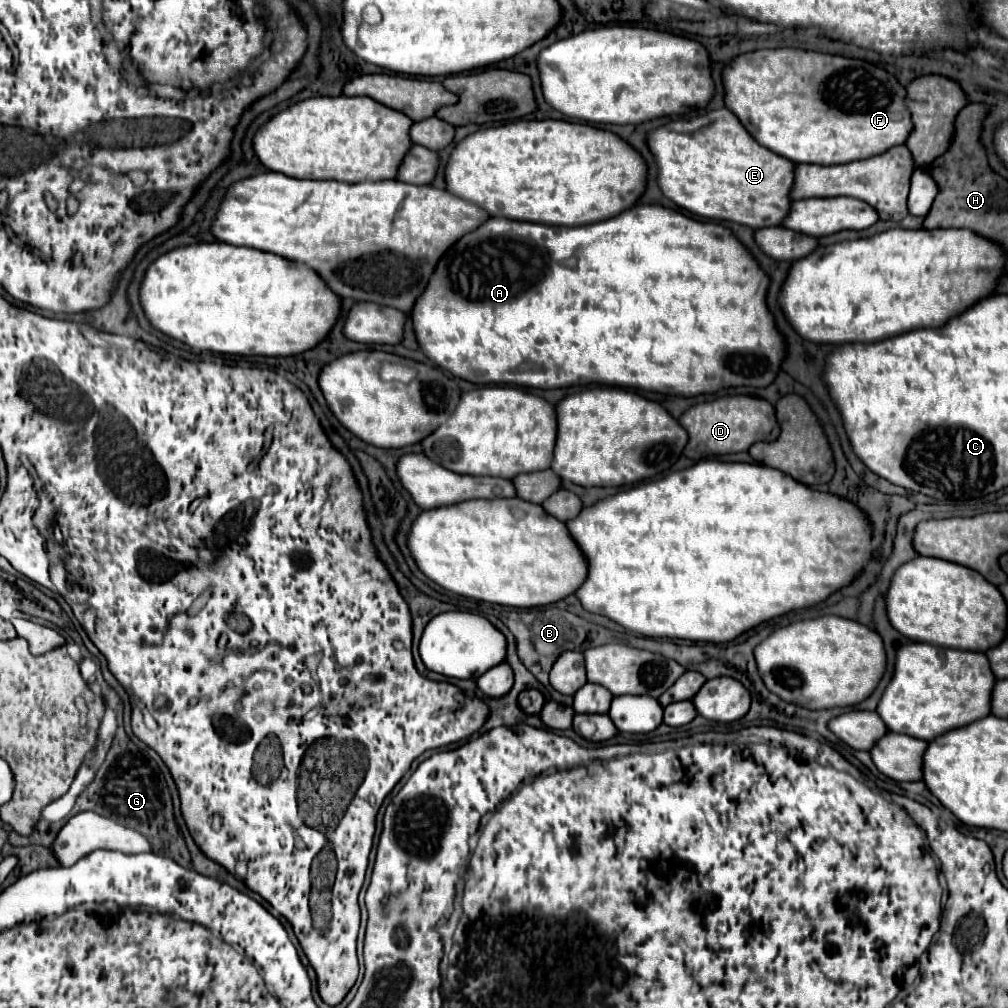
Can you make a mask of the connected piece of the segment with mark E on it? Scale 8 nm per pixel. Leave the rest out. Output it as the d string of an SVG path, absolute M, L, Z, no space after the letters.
M723 108L711 110L709 114L669 122L653 132L649 132L649 148L659 164L659 186L663 194L677 206L711 220L729 220L745 224L749 228L769 228L781 226L787 208L791 208L791 184L795 174L795 162L771 152L769 148L755 142L755 138L741 126L739 118Z

